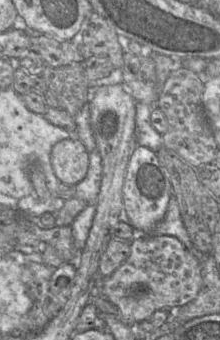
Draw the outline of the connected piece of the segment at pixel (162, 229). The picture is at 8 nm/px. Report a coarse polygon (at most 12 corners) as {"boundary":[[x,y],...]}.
{"boundary":[[176,197],[170,198],[164,218],[147,235],[173,236],[199,261],[204,255],[193,246]]}

